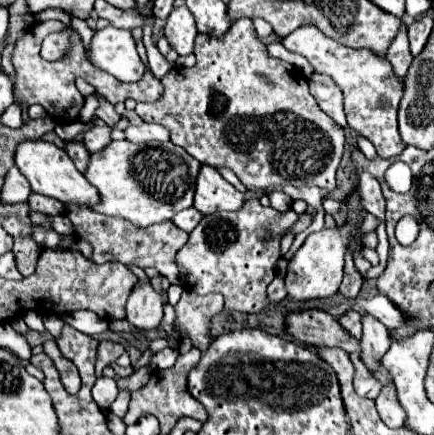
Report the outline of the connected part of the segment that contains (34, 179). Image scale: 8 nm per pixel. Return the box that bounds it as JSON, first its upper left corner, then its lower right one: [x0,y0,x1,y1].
[16,139,100,207]

